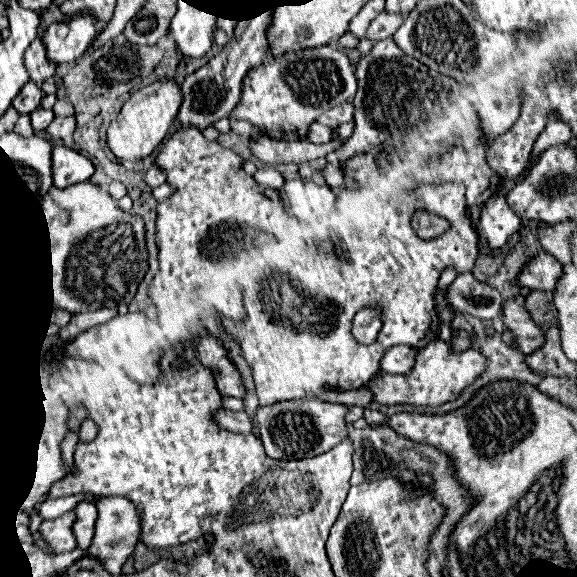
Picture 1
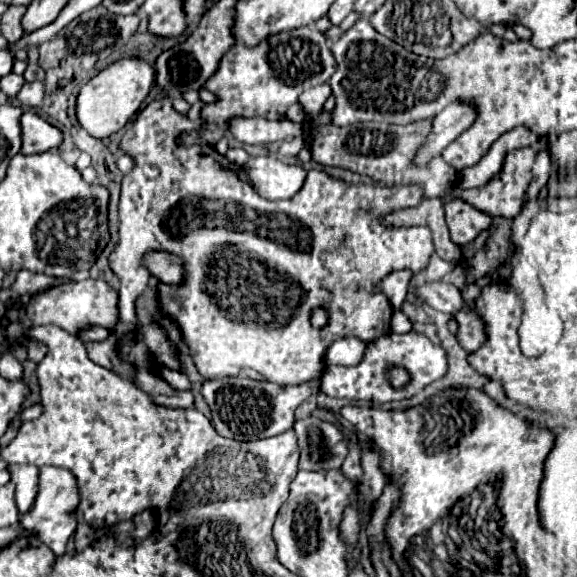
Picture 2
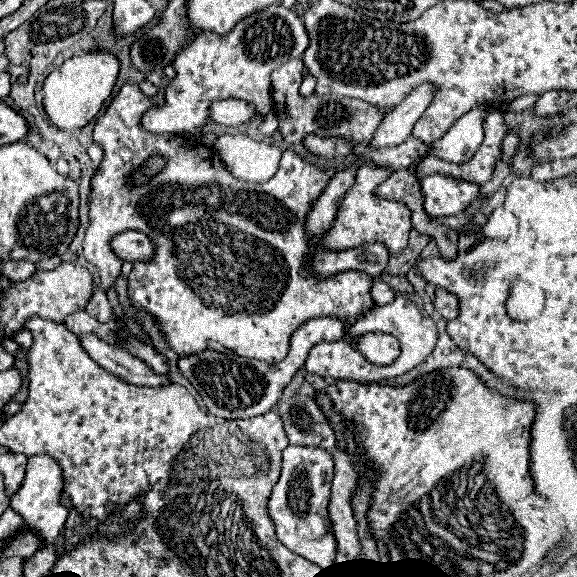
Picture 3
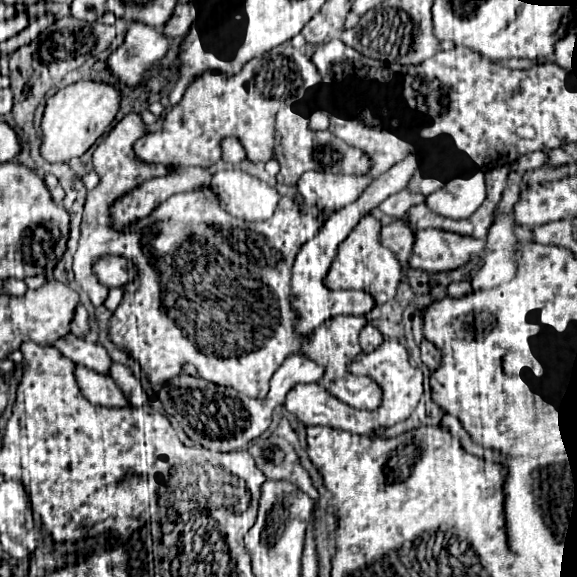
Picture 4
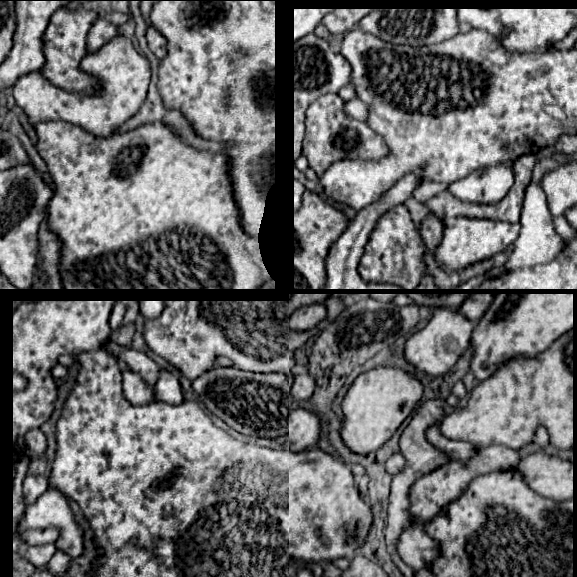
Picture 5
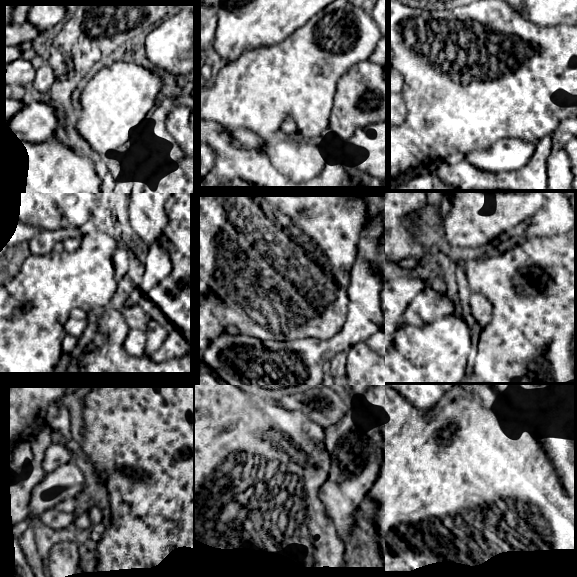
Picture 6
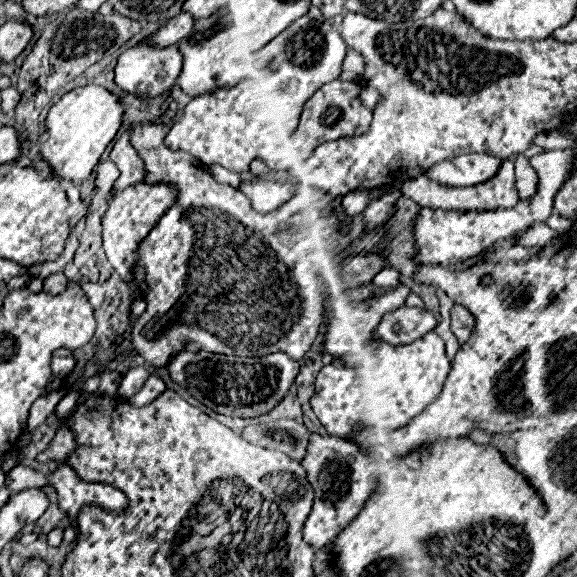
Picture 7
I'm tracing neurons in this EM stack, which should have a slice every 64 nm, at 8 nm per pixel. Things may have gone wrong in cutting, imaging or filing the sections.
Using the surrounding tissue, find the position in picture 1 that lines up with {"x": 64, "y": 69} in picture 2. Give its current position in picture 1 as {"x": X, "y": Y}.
{"x": 87, "y": 102}

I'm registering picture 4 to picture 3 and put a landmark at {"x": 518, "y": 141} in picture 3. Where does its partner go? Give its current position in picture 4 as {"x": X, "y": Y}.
{"x": 518, "y": 199}

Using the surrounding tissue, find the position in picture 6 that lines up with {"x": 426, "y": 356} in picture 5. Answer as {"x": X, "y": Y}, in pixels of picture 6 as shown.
{"x": 172, "y": 48}

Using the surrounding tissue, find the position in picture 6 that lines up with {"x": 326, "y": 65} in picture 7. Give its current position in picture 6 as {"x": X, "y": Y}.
{"x": 361, "y": 47}

